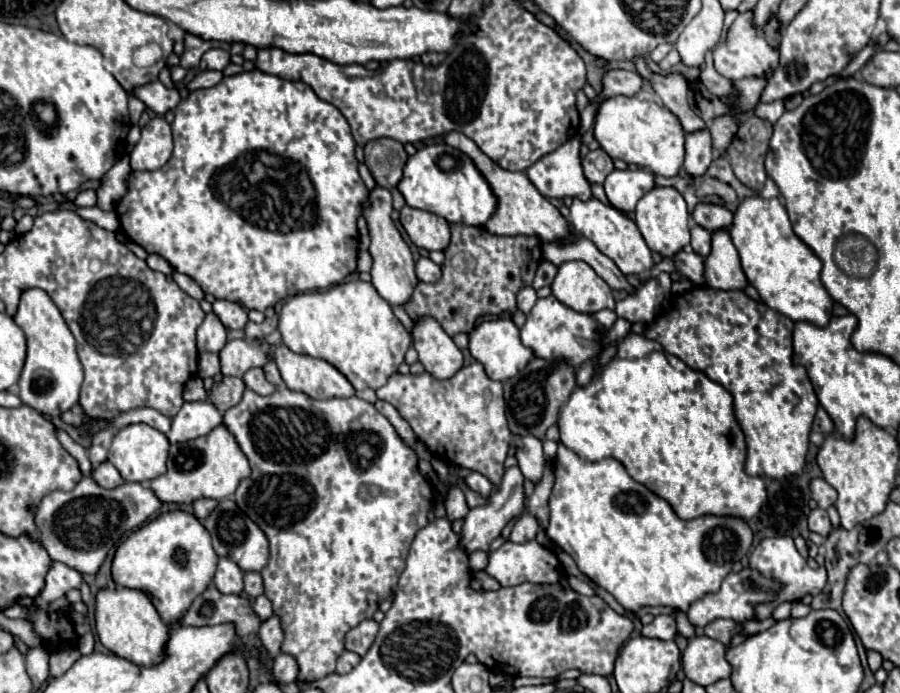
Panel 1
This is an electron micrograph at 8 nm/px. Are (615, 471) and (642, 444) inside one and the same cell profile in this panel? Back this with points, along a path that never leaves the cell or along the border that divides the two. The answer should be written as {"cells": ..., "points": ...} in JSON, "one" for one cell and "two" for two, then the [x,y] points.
{"cells":"two","points":[[579,457],[587,462],[598,462],[609,458],[617,459],[626,467],[628,475],[634,481],[642,483],[642,485],[645,485],[652,491]]}

